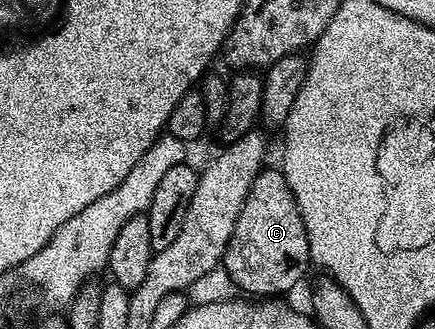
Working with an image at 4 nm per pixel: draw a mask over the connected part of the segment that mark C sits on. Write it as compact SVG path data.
M264 170L240 210L234 237L226 248L224 271L243 293L254 298L278 298L281 292L292 291L309 268L312 261L306 226L286 175L281 170Z

